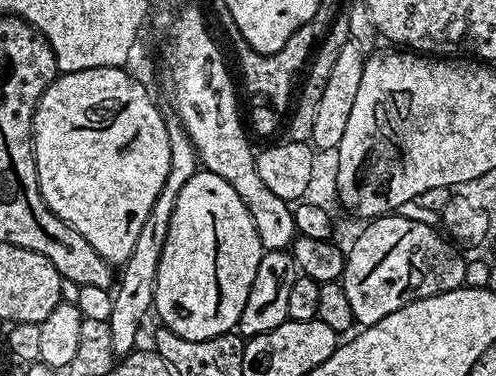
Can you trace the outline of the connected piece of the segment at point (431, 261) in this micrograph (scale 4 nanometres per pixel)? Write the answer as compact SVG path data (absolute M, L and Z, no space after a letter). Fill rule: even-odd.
M397 215L369 220L344 259L342 284L356 325L373 325L418 299L461 288L468 261L459 252L443 232L426 223Z

